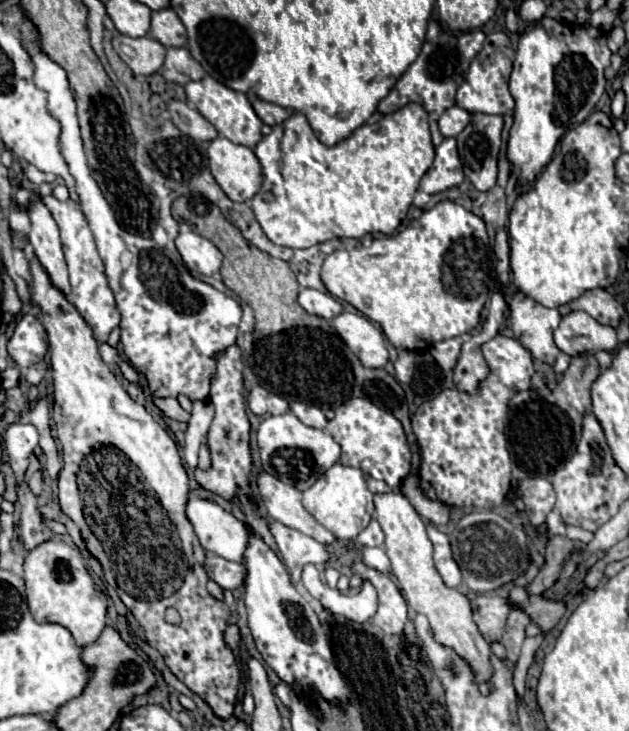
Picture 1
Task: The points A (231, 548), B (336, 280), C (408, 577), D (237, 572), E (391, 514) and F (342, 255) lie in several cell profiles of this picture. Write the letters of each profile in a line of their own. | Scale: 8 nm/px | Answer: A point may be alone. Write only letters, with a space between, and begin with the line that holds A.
A
B F
C E
D

